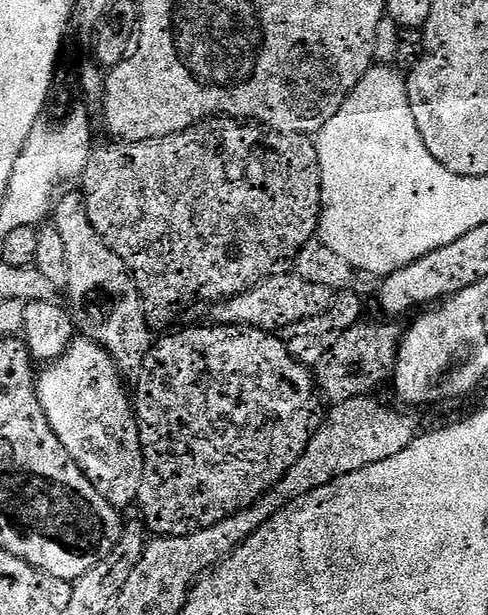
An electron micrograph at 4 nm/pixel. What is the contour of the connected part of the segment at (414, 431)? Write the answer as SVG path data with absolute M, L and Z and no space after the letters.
M362 393L356 395L354 399L344 399L341 403L333 403L329 407L333 412L333 419L324 416L320 420L320 424L325 427L325 431L318 429L321 435L316 431L312 432L310 441L305 446L305 451L296 456L293 468L286 473L281 479L281 484L270 493L269 496L264 496L260 500L261 504L268 509L270 513L277 513L282 510L287 504L290 504L294 499L300 498L311 487L321 487L324 483L329 483L333 479L338 479L340 475L347 473L355 473L359 469L363 469L372 463L383 461L387 457L393 457L401 451L405 451L407 445L411 445L414 439L419 434L419 428L412 423L405 415L400 415L397 411L391 411L389 408L384 407L377 399L368 399L368 394Z

